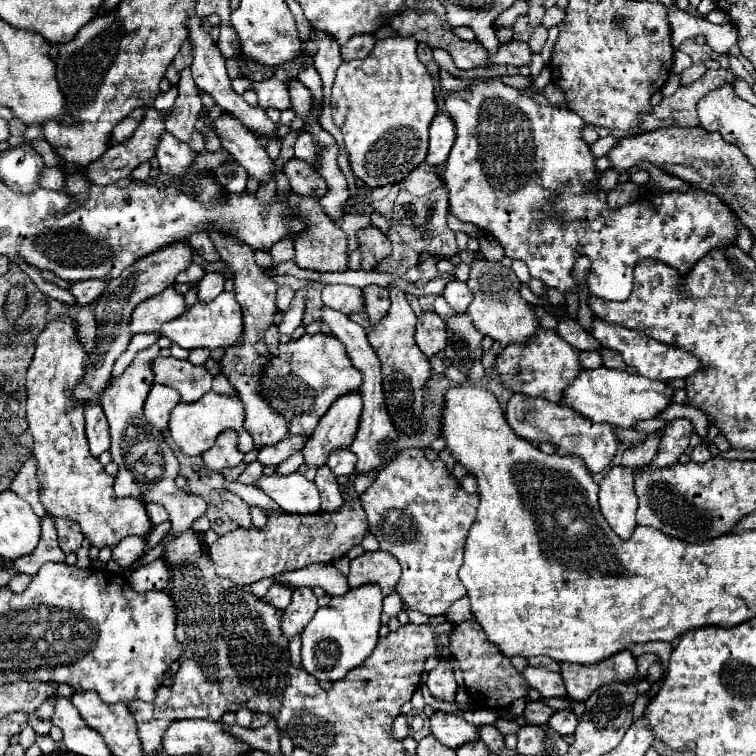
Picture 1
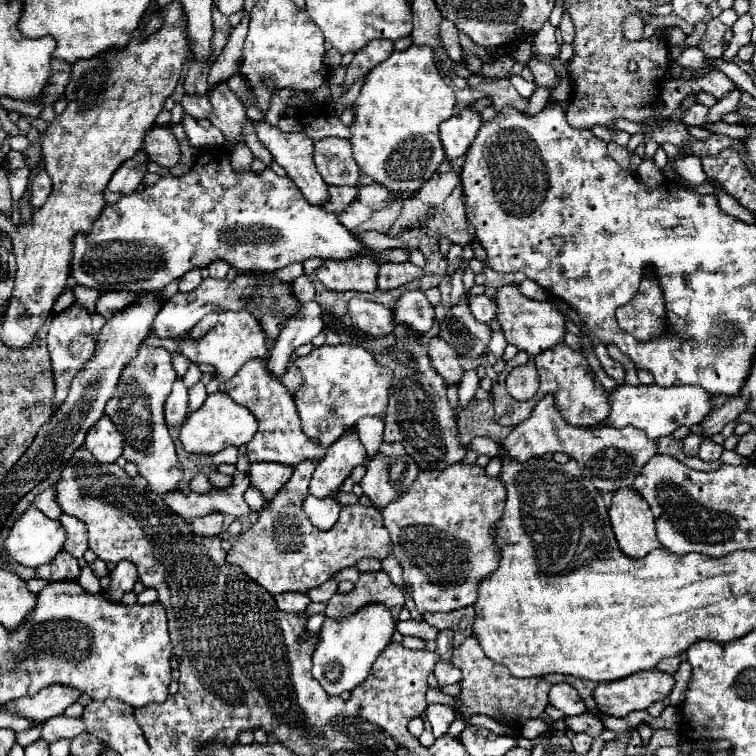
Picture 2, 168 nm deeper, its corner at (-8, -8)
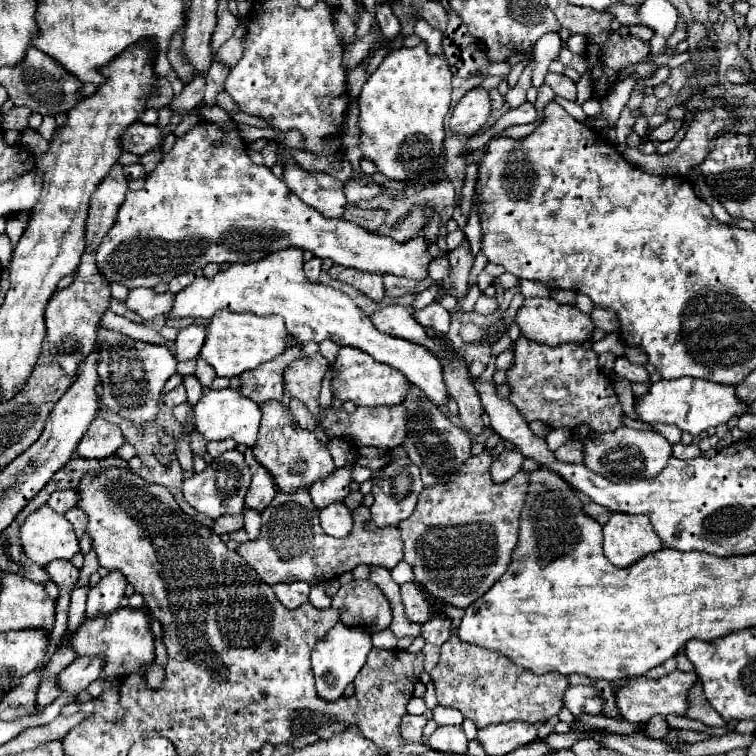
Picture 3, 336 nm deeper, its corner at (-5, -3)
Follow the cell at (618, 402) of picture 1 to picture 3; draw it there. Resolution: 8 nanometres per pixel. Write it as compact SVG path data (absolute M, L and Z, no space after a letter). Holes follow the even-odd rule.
M676 378L676 380L660 380L650 386L650 392L644 398L638 398L634 404L640 418L648 424L662 422L662 424L674 424L684 432L690 432L692 436L698 436L700 432L708 428L716 428L720 424L726 424L732 416L744 416L750 408L748 402L740 400L736 396L734 384L716 384L710 380L696 380L696 378Z

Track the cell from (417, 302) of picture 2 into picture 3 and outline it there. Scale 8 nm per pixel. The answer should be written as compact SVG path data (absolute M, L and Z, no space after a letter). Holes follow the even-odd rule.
M430 304L420 312L414 312L416 320L420 320L422 326L428 326L438 332L438 336L446 336L450 328L450 314L440 304Z

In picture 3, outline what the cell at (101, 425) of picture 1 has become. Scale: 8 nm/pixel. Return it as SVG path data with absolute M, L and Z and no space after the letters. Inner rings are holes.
M96 418L86 434L82 436L76 452L82 456L82 458L108 458L108 456L114 456L116 450L124 444L124 436L120 432L120 428L116 424L110 424L102 418Z

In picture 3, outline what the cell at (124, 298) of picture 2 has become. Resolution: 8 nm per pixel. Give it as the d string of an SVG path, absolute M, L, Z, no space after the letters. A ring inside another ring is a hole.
M134 288L130 290L124 304L144 320L152 320L154 316L168 314L172 310L174 296L170 292L156 294L152 288Z

